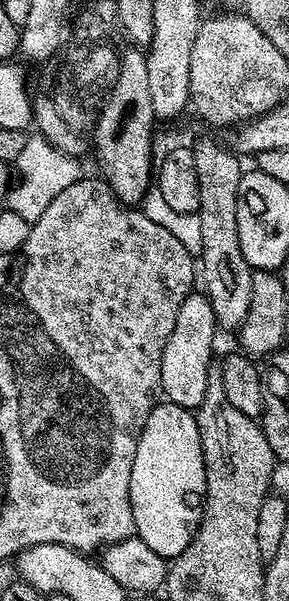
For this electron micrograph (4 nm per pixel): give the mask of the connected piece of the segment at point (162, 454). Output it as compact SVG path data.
M161 400L150 411L146 427L138 439L134 467L130 471L130 507L134 515L135 536L158 551L158 555L174 559L192 542L200 525L204 507L206 471L196 414Z

